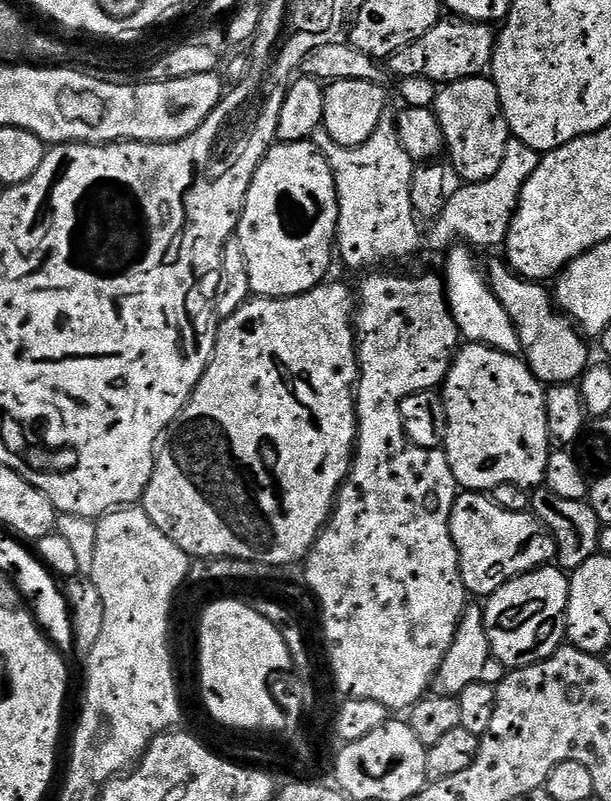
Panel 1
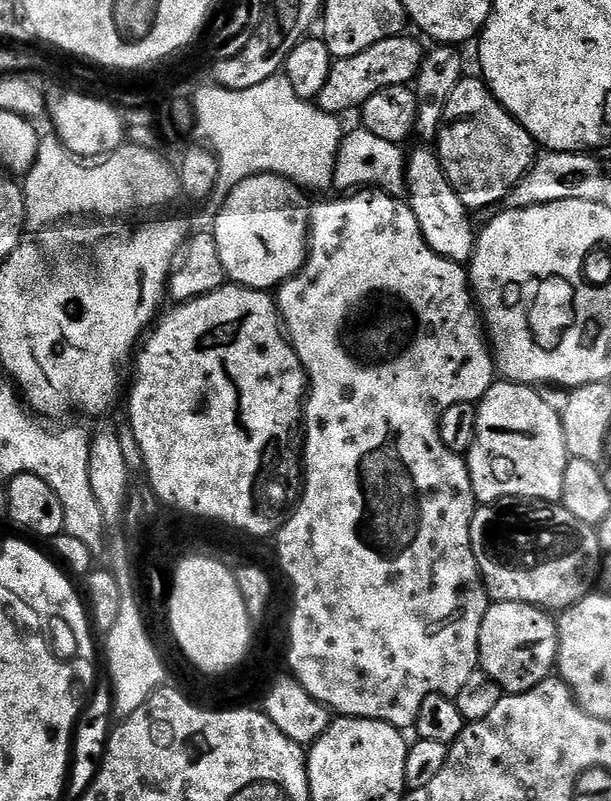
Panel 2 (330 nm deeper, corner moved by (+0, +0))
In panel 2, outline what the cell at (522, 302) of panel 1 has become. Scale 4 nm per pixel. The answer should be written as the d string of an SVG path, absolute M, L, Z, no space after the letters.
M420 146L416 153L409 155L404 169L406 185L406 202L414 210L414 218L418 218L418 226L426 238L426 242L442 258L455 264L467 265L472 259L472 251L476 248L477 229L472 229L470 209L454 194L450 182L440 165L439 155L431 147Z

